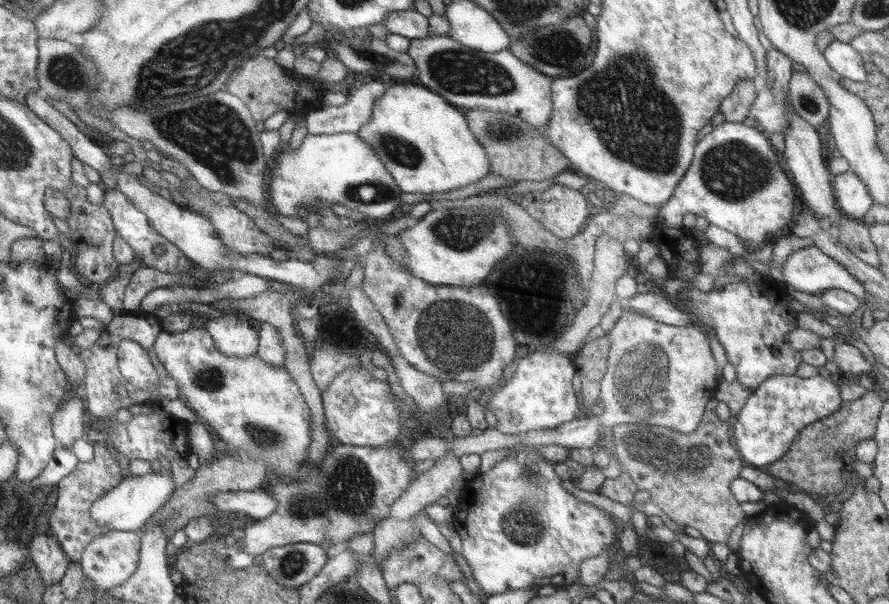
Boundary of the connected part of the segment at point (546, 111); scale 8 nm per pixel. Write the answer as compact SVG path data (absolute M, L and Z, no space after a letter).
M444 34L411 39L407 53L412 57L412 60L415 60L419 71L418 78L422 85L432 89L432 92L438 93L455 107L467 109L484 107L493 111L507 112L514 117L523 118L535 127L547 124L554 114L554 102L551 98L551 86L554 78L540 72L539 69L535 69L527 61L520 60L515 54L508 52L508 49L488 54L488 52L468 48Z

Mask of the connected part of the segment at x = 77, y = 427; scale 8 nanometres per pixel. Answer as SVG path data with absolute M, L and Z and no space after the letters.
M77 396L60 403L52 417L52 432L58 448L72 449L77 440L86 438L88 429L84 423L85 413L85 402Z

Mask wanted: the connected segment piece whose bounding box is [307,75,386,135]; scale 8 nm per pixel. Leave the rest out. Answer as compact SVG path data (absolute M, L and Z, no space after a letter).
M377 75L367 76L360 89L347 91L348 101L342 106L323 106L307 114L307 134L331 135L357 133L371 116L386 86Z

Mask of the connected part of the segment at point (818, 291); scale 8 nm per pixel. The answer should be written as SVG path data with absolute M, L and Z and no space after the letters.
M808 246L793 252L783 266L783 275L785 280L783 285L790 285L792 288L800 292L807 292L810 295L824 295L827 290L840 289L851 292L853 296L858 297L862 302L866 303L870 296L865 286L847 268L838 264L833 258L824 254L816 246Z

